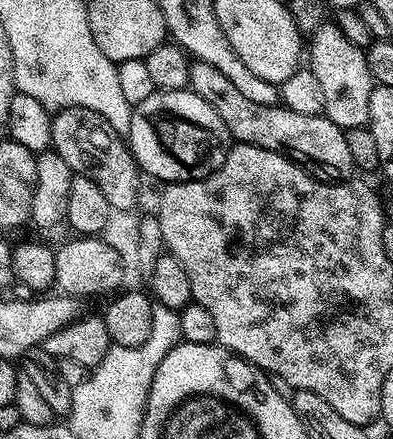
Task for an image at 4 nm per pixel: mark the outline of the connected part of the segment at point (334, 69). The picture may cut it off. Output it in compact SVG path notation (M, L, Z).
M325 23L311 34L312 46L307 46L306 61L312 73L322 86L322 99L324 100L323 116L331 119L338 128L345 131L349 129L363 129L368 125L370 115L370 95L374 82L370 75L370 67L366 63L366 52L359 49L348 38L349 34L334 23Z

